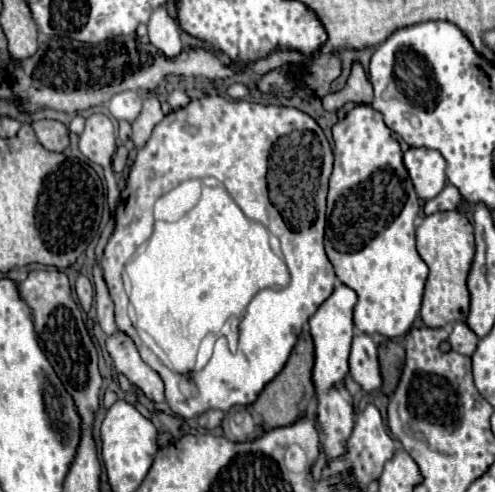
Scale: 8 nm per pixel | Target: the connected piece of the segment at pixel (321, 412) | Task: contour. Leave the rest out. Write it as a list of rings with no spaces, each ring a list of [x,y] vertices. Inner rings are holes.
[[[338,284],[328,300],[322,302],[322,306],[316,310],[316,314],[310,318],[310,332],[314,338],[318,362],[314,362],[314,386],[318,394],[318,428],[326,436],[322,440],[322,448],[326,452],[326,458],[336,458],[344,454],[346,440],[354,426],[354,408],[350,394],[346,390],[346,374],[348,374],[348,354],[350,354],[350,342],[354,336],[354,324],[352,324],[352,310],[356,306],[356,292],[352,288],[346,288],[344,284]]]

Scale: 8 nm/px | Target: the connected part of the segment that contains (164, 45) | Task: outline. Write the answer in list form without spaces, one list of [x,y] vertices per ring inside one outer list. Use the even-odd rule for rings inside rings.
[[[158,8],[152,14],[152,18],[148,22],[148,38],[168,58],[174,58],[174,56],[178,56],[182,52],[182,40],[178,38],[178,26],[174,24],[174,20],[166,12],[166,8]]]

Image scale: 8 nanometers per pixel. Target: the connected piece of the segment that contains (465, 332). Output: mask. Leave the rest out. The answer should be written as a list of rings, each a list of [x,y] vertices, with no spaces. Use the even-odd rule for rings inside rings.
[[[456,322],[452,326],[448,342],[454,352],[464,354],[464,356],[472,356],[472,352],[476,350],[476,344],[478,344],[478,336],[464,322]]]

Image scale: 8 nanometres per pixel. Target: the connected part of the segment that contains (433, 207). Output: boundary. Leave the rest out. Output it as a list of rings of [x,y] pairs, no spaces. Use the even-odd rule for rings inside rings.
[[[446,184],[444,190],[436,198],[432,198],[424,204],[424,212],[434,214],[434,212],[440,212],[440,210],[456,210],[460,200],[462,200],[462,196],[460,196],[458,188],[452,186],[452,184]]]

